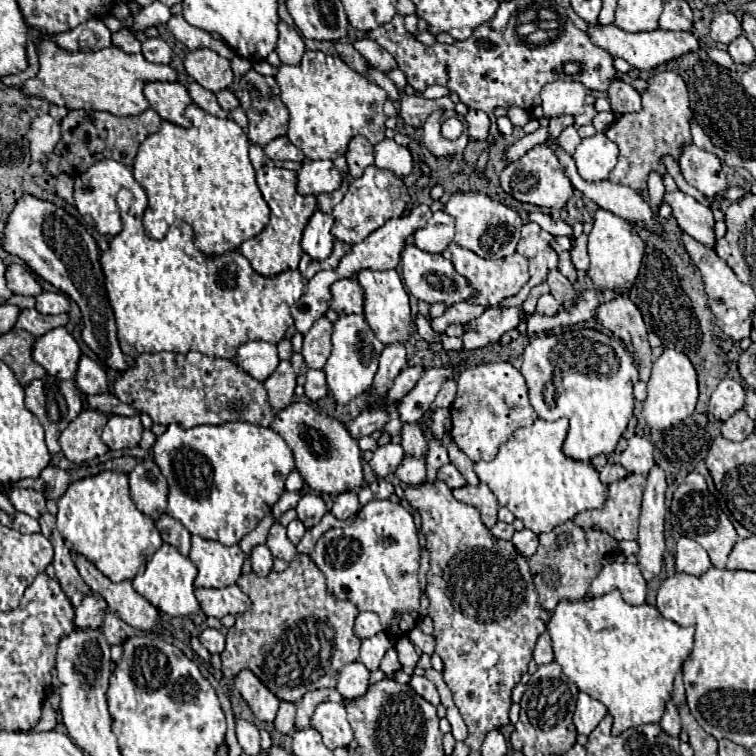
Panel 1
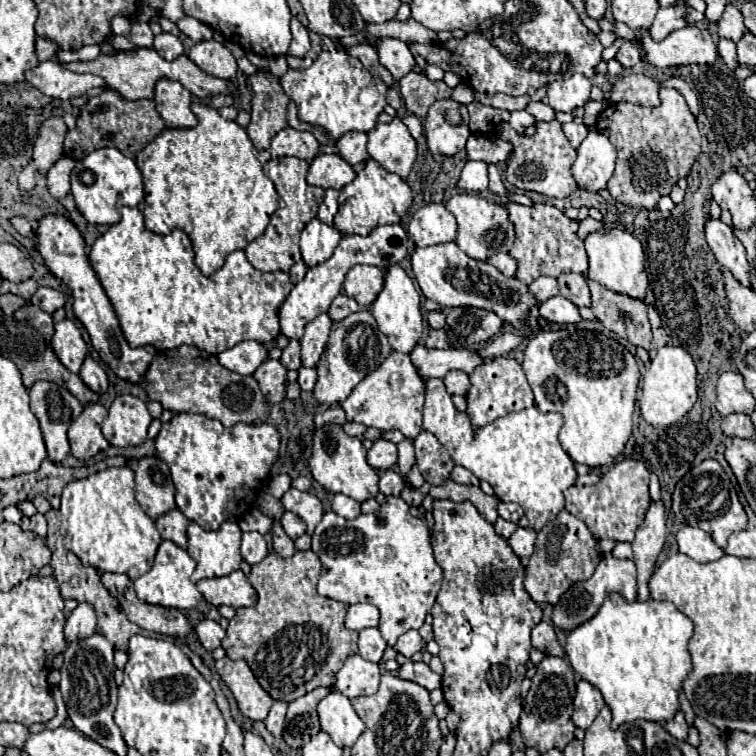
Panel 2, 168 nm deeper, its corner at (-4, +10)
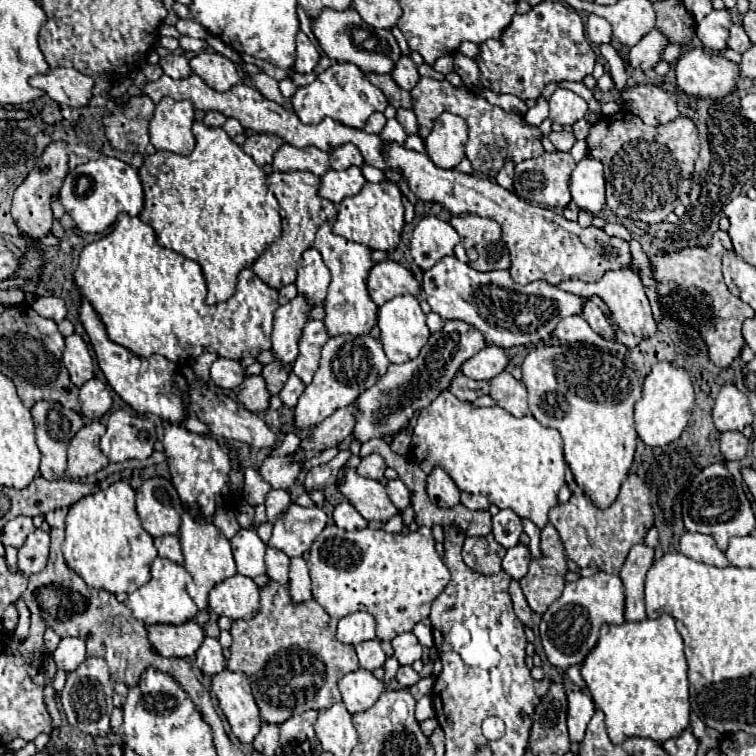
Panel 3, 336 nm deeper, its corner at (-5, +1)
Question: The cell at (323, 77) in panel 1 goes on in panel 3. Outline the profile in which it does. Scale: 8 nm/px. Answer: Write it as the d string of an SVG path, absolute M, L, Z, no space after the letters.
M337 63L317 75L317 79L305 87L299 87L297 93L291 97L293 111L305 125L321 123L325 117L335 119L337 123L343 123L353 129L363 129L371 113L375 111L385 111L387 109L387 99L385 95L367 81L363 71L353 65L353 63Z

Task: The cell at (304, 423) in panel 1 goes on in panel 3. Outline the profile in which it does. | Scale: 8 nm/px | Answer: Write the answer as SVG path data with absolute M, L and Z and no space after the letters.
M343 465L339 469L337 479L339 483L339 493L367 519L377 519L381 523L385 523L391 515L397 513L395 505L389 501L385 487L379 481L373 479L365 479L357 473L357 469L349 469L347 465Z

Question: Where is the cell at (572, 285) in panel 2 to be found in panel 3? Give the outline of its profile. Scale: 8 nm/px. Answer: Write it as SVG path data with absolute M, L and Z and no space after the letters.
M585 299L583 301L583 311L581 311L581 317L591 325L591 329L595 333L599 333L601 337L607 337L607 339L615 339L615 331L609 327L603 311L591 301L591 299Z

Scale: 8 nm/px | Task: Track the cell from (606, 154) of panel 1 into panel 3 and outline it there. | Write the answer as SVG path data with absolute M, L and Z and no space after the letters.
M585 157L577 163L569 181L571 197L583 211L597 213L605 207L605 175L601 161Z

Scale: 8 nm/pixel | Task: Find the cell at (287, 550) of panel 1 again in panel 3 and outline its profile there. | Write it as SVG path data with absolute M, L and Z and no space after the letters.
M267 547L267 555L265 555L265 563L267 563L267 577L277 581L277 583L287 583L289 579L289 557L275 547Z

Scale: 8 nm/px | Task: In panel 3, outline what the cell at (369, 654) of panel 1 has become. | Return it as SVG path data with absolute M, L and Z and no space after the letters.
M377 639L363 641L363 643L355 645L355 651L359 655L359 665L367 671L383 667L383 663L385 663L385 653L383 653L381 643Z

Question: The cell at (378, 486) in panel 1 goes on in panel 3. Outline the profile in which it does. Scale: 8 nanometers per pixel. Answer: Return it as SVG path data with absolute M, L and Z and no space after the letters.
M389 481L387 483L387 495L389 495L391 503L399 509L399 513L403 513L409 507L409 503L411 503L409 489L405 487L403 481Z

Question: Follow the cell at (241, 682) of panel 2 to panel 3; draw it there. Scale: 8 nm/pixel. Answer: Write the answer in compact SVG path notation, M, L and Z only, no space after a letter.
M223 669L213 675L213 693L217 695L219 707L223 709L231 731L237 735L241 743L253 743L255 735L261 729L261 713L253 699L249 679L245 673L235 673Z

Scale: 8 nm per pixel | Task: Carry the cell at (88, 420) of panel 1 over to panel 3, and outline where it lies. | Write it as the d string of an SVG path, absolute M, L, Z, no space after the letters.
M89 421L85 423L77 435L71 439L69 445L69 465L65 475L67 477L89 477L107 467L109 460L99 449L99 439L105 433L105 425L101 421Z

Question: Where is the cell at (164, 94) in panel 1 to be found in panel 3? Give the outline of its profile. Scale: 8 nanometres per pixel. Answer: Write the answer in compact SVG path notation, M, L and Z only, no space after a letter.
M163 97L155 105L155 113L149 123L151 145L155 149L189 155L195 149L195 137L191 133L193 119L195 109L191 101L175 101L173 97Z

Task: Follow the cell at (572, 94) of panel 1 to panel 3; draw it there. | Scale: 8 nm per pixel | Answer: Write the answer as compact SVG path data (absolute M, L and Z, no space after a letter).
M557 89L549 99L549 119L559 125L573 125L587 113L587 101L573 91Z

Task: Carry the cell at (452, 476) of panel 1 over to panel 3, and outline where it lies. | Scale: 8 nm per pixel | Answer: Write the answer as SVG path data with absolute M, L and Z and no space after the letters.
M461 491L461 503L469 509L489 509L489 501L485 495L473 495L467 491Z

